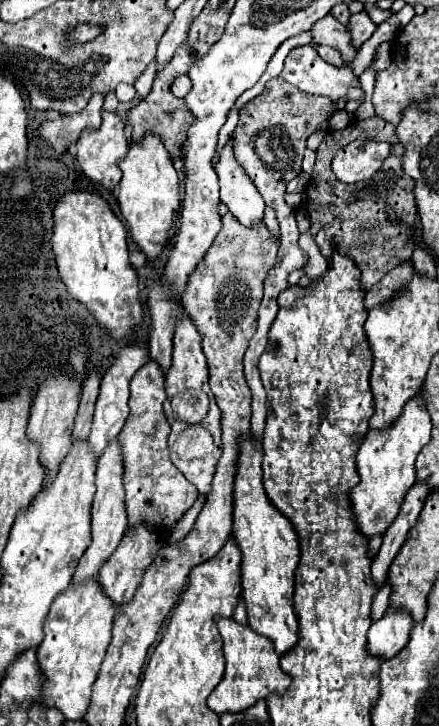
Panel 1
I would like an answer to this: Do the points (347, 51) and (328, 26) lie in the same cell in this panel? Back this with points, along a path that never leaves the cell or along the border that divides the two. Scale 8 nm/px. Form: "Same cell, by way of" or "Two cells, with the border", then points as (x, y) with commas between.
Same cell, by way of (331, 35)

